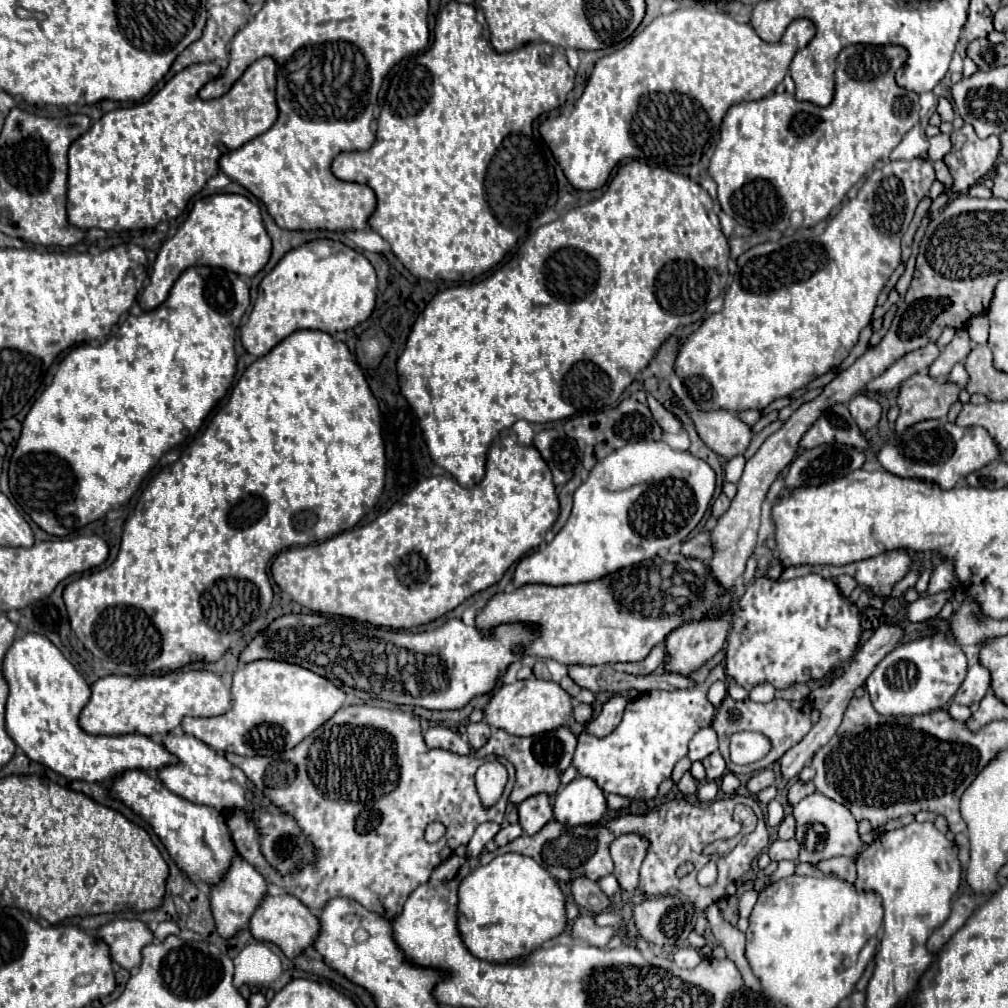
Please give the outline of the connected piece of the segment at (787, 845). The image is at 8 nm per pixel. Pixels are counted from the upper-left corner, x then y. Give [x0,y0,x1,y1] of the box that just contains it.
[767,839,799,861]

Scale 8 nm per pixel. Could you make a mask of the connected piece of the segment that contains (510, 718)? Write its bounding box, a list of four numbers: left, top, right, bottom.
[483,677,571,735]

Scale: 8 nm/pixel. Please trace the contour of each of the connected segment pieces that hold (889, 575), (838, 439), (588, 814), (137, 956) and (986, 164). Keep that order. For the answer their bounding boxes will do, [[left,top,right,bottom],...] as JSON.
[[779,551,913,599],[799,403,867,449],[553,777,605,825],[95,919,153,971],[943,125,1001,193]]

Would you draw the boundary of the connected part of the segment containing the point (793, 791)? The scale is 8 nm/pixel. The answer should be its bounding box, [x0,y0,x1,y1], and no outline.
[789,781,815,805]

